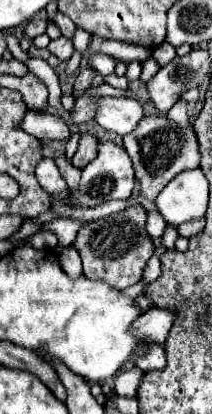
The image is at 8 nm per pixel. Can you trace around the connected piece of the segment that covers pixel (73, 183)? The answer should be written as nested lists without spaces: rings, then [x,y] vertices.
[[[57,157],[55,163],[57,163],[63,179],[67,181],[69,189],[71,189],[71,191],[77,191],[77,189],[79,189],[79,179],[81,179],[81,169],[73,167],[73,165],[69,163],[69,159],[65,159],[65,157]]]

